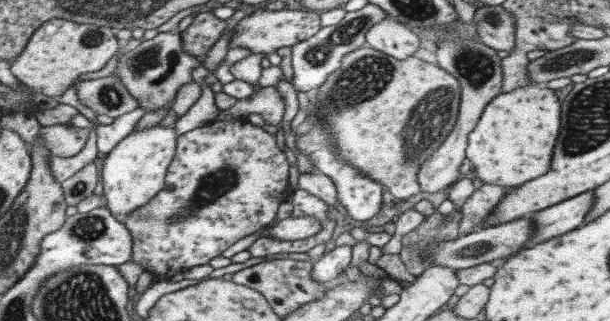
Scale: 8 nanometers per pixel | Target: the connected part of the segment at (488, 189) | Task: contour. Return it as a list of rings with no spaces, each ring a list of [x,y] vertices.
[[[482,184],[479,189],[474,190],[459,207],[461,212],[459,234],[464,235],[474,231],[476,225],[480,225],[490,215],[494,205],[499,203],[503,196],[503,189],[491,184]]]

